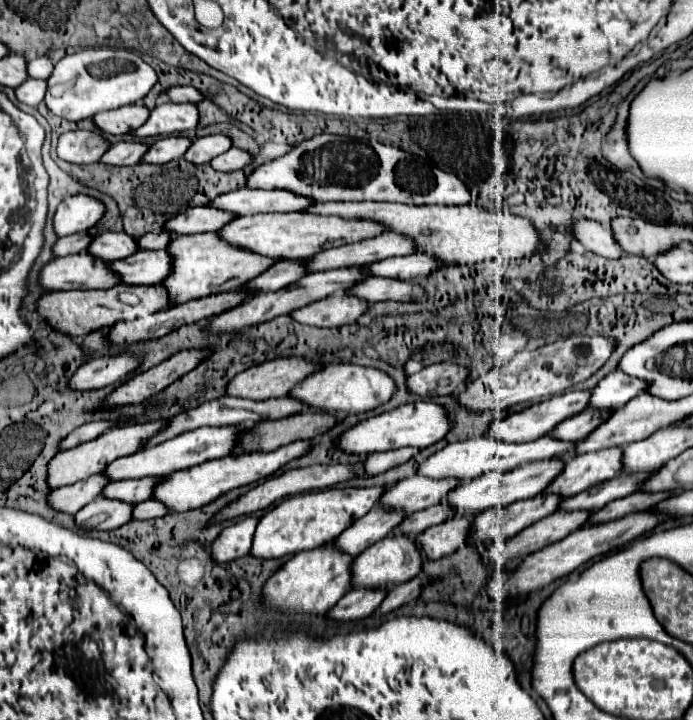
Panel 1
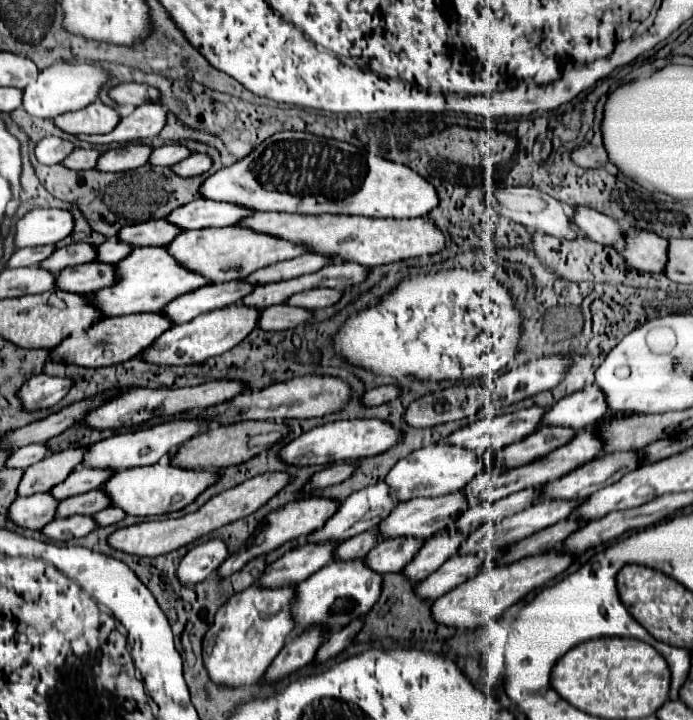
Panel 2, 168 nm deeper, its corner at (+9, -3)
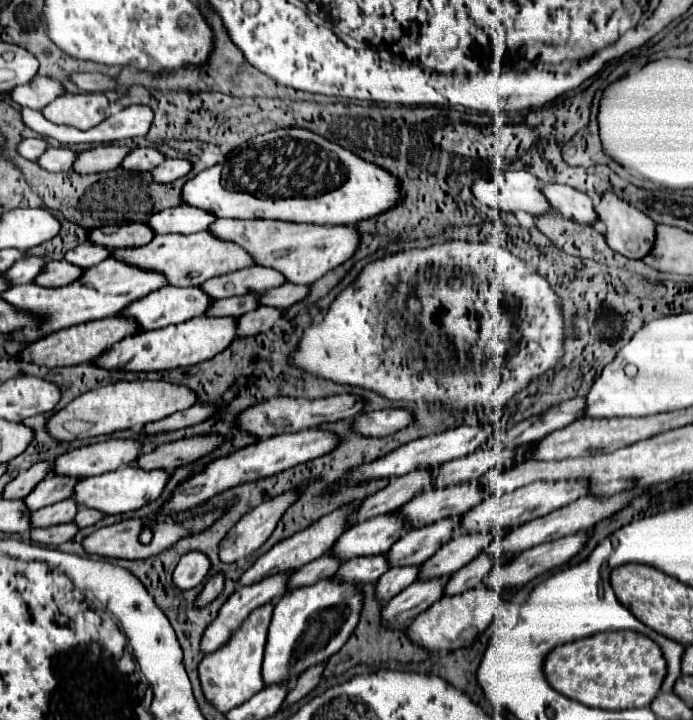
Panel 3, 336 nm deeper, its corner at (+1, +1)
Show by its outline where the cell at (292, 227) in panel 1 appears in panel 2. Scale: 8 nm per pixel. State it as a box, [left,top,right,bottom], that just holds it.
[165,226,303,284]

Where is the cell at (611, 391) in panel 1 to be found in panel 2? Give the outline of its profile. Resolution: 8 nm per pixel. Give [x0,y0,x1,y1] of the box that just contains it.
[541,384,607,430]

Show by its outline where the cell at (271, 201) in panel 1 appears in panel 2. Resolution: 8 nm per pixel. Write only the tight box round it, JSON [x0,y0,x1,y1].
[165,198,253,230]

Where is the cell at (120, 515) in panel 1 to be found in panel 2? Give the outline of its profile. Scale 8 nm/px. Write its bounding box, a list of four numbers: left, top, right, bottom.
[41,516,95,542]

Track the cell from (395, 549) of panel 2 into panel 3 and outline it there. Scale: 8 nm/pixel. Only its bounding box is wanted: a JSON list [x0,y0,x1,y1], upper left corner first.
[335,554,391,584]

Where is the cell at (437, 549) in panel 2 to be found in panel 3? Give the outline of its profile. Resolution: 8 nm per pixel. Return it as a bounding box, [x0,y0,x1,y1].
[377,566,421,600]

